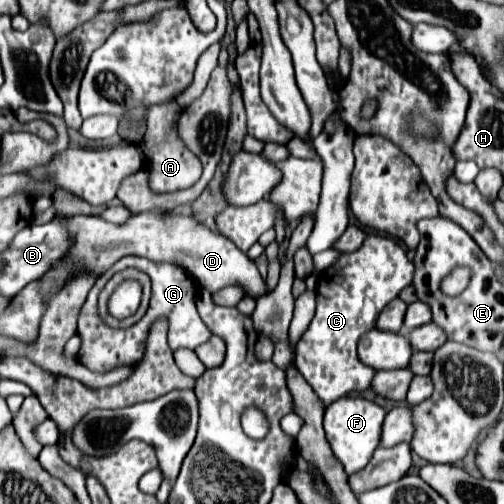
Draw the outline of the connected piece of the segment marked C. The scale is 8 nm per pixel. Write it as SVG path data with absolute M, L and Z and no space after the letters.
M370 234L366 238L366 242L362 244L362 248L358 248L356 252L350 252L350 254L342 254L334 266L330 266L318 274L316 316L296 344L296 368L308 380L308 384L314 388L316 396L322 400L324 406L332 404L334 400L338 400L350 392L364 392L370 388L376 370L358 358L358 350L356 350L358 340L362 338L362 334L376 328L378 314L406 286L410 286L412 280L414 280L414 262L408 260L406 250L396 240L392 240L388 236L378 236L378 234Z

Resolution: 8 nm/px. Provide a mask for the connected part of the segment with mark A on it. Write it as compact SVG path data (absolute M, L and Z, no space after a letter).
M176 102L154 104L146 112L148 120L146 120L146 134L142 140L142 150L150 164L150 186L156 192L174 192L174 190L190 188L194 182L198 182L202 174L200 160L190 150L186 150L182 140L178 140L178 134L176 134L178 112L180 112L180 106Z

